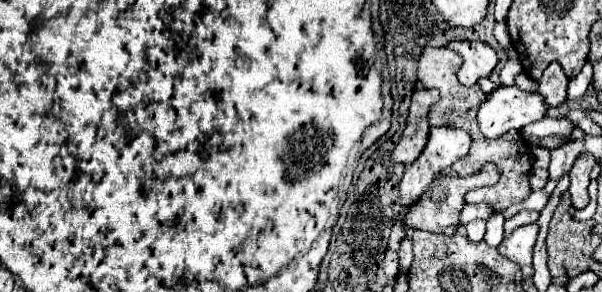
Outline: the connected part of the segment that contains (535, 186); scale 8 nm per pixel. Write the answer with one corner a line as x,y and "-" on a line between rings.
532,170
532,176
530,176
530,184
532,184
532,190
542,190
548,182
548,172
546,170

